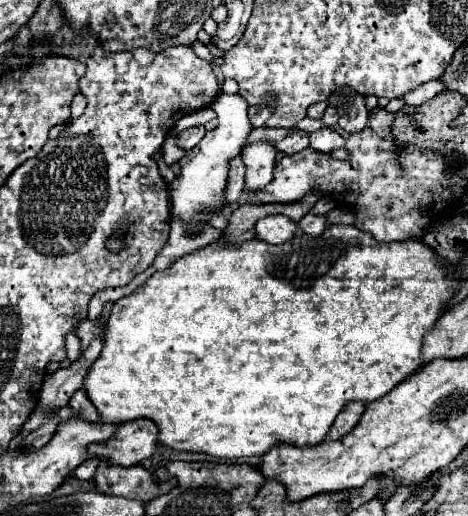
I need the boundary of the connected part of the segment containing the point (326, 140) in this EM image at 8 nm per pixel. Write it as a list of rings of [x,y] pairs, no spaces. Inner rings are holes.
[[[324,127],[320,131],[310,133],[310,147],[316,151],[322,151],[322,153],[328,153],[332,149],[344,147],[344,137],[340,133],[336,133],[334,129]]]

